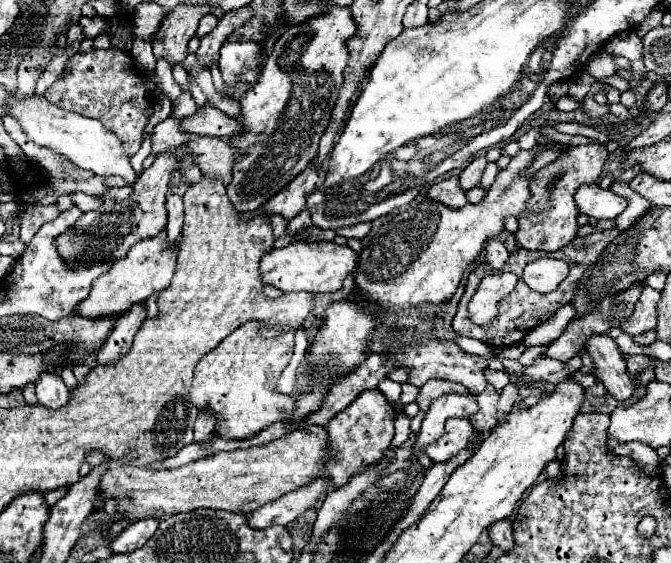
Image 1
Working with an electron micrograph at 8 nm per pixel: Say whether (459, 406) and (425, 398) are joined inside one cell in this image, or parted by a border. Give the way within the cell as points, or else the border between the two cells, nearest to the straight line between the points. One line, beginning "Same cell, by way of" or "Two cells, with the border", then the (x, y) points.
Two cells, with the border (425, 414), (428, 412), (430, 405), (432, 405), (432, 403), (436, 399), (439, 399), (444, 395), (465, 395), (472, 393)

